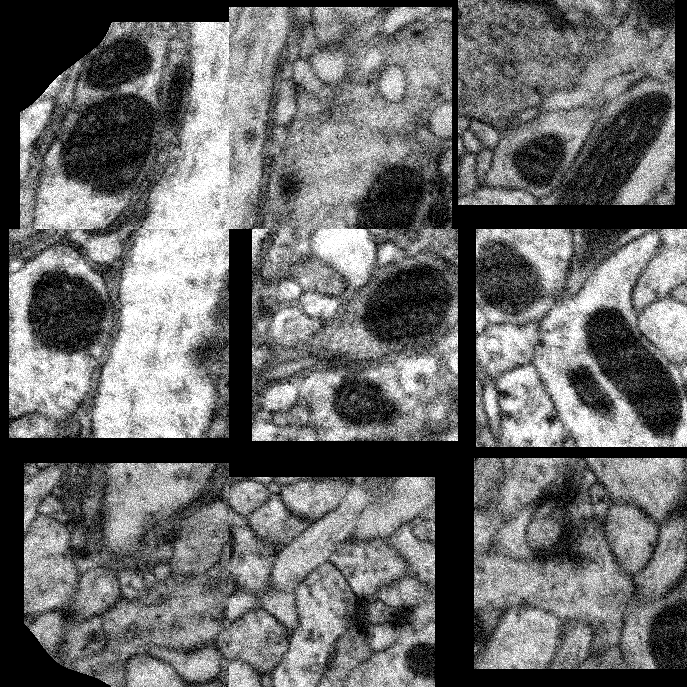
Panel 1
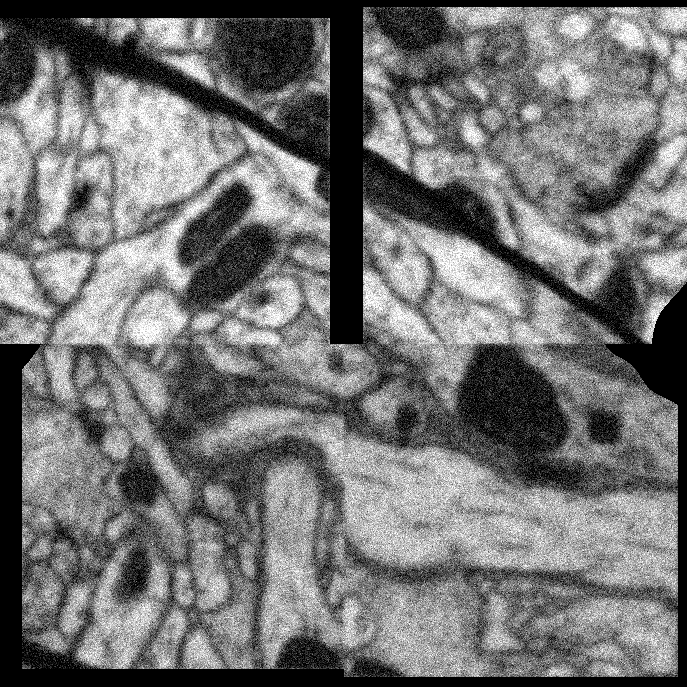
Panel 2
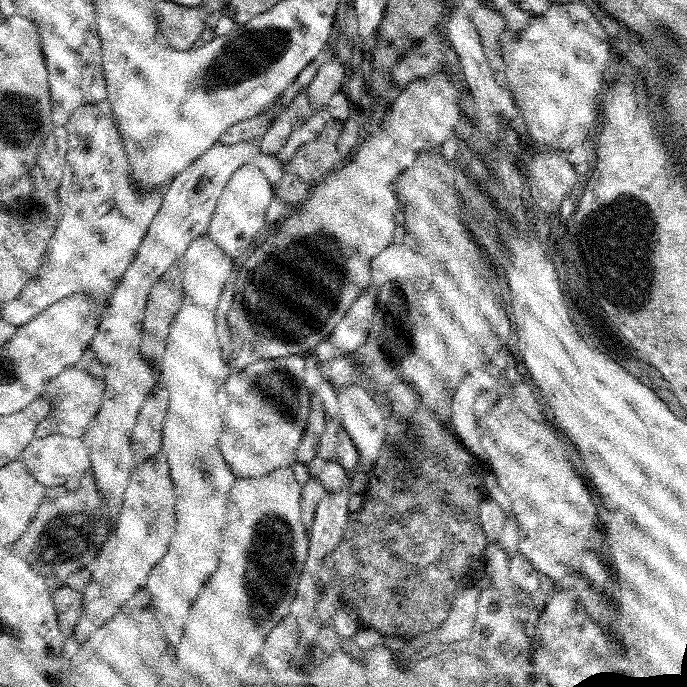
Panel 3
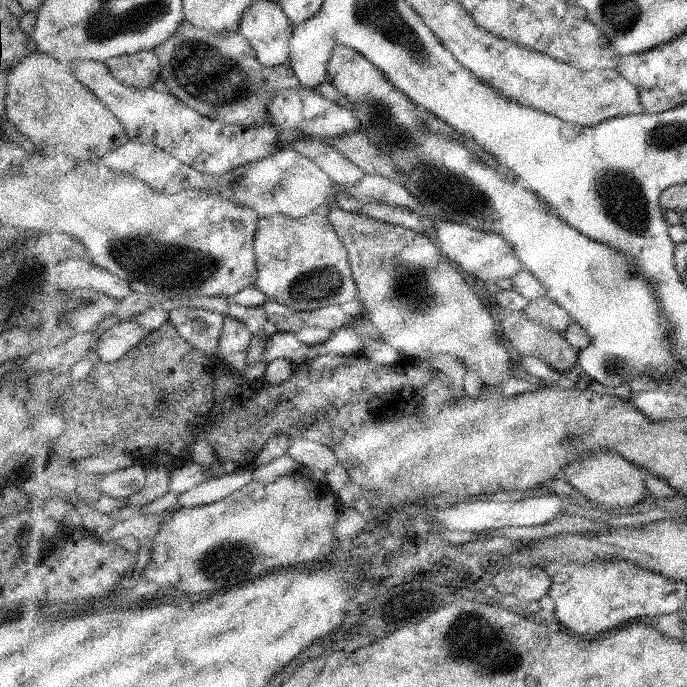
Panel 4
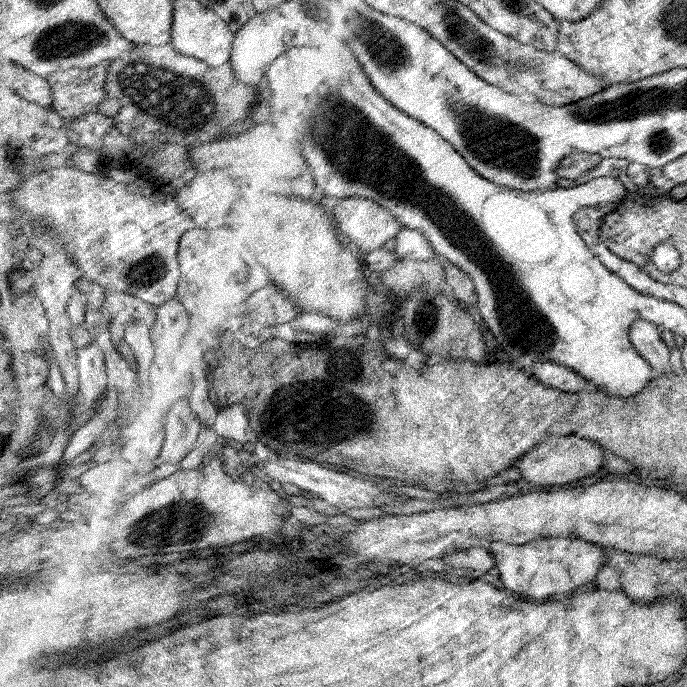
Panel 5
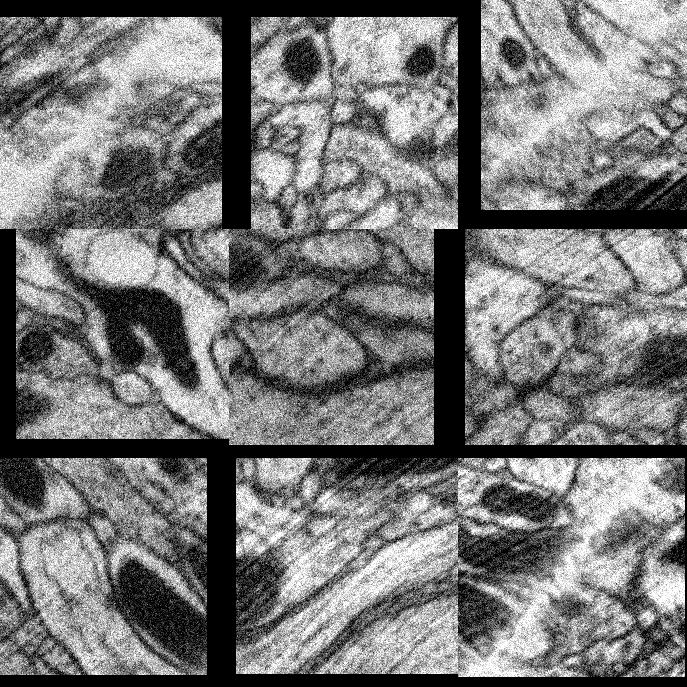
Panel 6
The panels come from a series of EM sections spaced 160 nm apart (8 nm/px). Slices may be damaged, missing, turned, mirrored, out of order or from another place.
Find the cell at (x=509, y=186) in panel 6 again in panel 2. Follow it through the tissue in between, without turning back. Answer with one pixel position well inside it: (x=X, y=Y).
(x=498, y=612)

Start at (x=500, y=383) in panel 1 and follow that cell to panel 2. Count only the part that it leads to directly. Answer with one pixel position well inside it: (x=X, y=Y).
(x=154, y=140)

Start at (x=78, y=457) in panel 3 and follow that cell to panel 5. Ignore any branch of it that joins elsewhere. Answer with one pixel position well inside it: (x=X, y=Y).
(x=197, y=32)

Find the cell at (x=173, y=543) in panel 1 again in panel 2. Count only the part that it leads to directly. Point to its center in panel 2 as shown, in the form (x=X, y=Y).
(x=131, y=482)

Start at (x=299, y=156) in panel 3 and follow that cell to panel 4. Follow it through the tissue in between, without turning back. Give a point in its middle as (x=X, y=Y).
(x=532, y=339)

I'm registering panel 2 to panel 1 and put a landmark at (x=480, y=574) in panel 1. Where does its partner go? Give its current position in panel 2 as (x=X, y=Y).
(x=63, y=74)

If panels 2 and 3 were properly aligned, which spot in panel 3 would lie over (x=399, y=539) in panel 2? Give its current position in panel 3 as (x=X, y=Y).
(x=483, y=260)

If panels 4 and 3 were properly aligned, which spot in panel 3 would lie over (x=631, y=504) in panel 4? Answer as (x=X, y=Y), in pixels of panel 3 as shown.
(x=474, y=70)

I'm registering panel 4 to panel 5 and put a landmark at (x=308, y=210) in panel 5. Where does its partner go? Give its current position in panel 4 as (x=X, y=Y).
(x=397, y=230)

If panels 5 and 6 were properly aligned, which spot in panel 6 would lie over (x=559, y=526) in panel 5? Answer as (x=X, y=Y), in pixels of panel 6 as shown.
(x=322, y=309)

